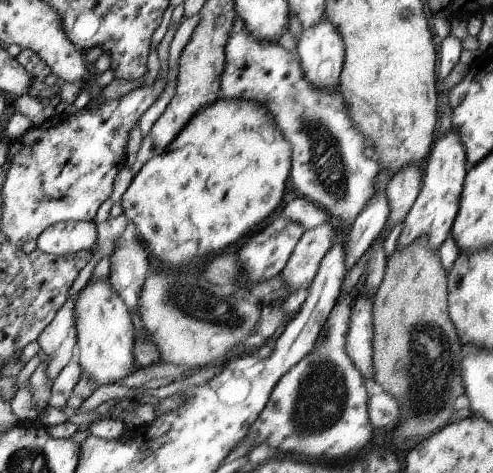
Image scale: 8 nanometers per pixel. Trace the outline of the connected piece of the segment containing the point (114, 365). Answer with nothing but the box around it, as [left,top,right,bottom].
[76,282,137,388]

